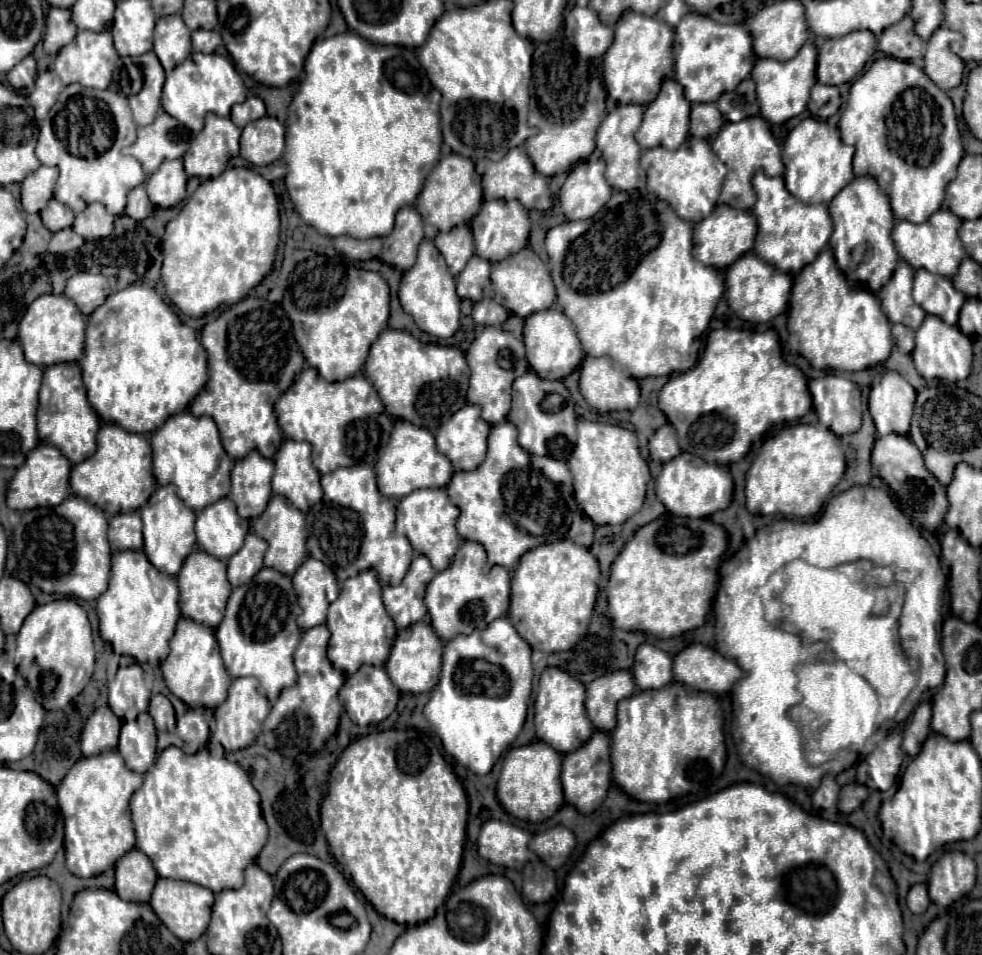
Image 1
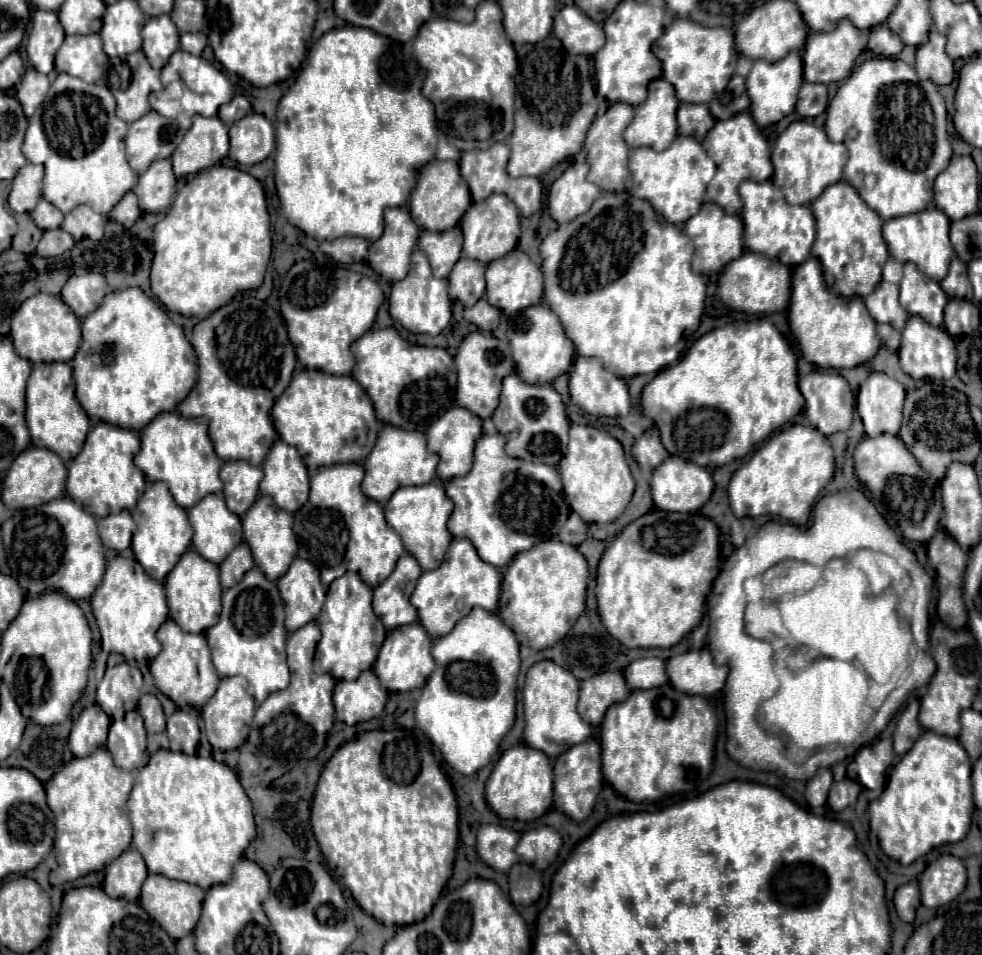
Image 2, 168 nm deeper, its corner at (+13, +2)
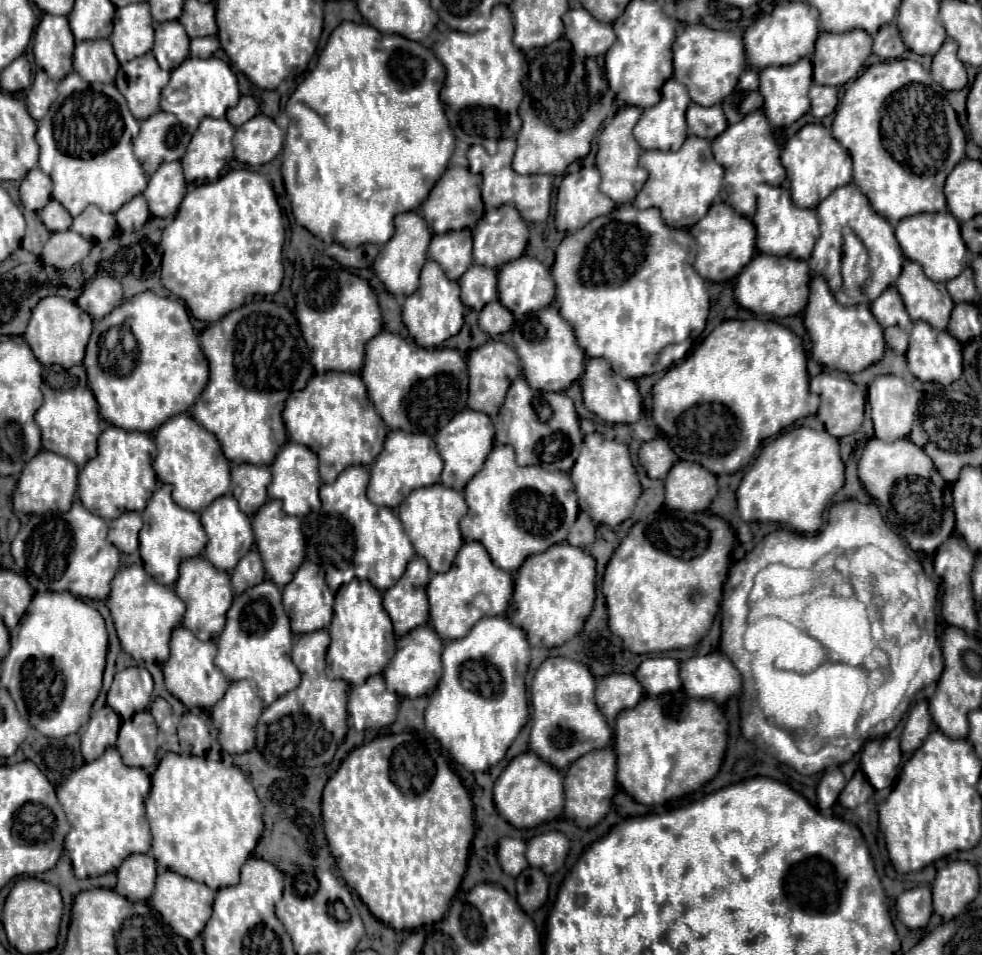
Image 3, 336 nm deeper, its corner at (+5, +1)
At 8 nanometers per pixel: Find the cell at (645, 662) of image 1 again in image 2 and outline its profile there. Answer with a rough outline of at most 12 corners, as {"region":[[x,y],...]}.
{"region":[[635,659],[623,675],[631,689],[667,683],[665,661]]}

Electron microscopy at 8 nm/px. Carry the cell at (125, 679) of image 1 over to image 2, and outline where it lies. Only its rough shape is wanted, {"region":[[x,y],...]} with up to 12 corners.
{"region":[[127,663],[107,669],[97,703],[111,719],[135,709],[141,693]]}

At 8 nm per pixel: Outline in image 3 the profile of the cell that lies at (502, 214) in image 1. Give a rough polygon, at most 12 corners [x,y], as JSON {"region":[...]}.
{"region":[[513,206],[489,210],[473,230],[475,264],[501,268],[527,246]]}

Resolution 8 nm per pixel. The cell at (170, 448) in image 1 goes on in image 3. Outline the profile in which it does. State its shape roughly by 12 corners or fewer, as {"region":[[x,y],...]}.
{"region":[[177,414],[155,432],[153,468],[173,500],[201,512],[229,494],[229,460]]}

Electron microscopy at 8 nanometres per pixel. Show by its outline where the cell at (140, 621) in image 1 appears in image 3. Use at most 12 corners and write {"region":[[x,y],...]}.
{"region":[[141,566],[107,598],[123,650],[153,698],[145,664],[163,666],[185,604]]}

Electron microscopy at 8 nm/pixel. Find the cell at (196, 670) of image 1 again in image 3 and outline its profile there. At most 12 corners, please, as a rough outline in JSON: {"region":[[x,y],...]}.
{"region":[[173,630],[165,686],[187,708],[209,710],[229,680],[217,644]]}

